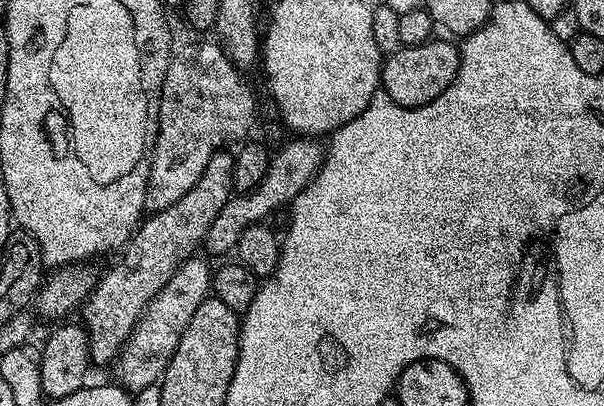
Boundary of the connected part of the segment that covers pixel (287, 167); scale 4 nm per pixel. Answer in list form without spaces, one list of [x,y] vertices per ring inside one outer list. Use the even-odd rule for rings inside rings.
[[[304,135],[293,140],[297,141],[287,142],[278,153],[274,152],[270,156],[267,175],[260,187],[253,189],[250,193],[230,197],[228,203],[223,207],[223,211],[219,211],[219,215],[215,215],[215,223],[211,223],[209,228],[207,249],[209,245],[209,249],[213,253],[232,254],[236,250],[245,228],[264,222],[269,219],[265,217],[271,216],[276,209],[281,209],[284,205],[286,208],[313,182],[313,176],[321,170],[322,142]]]

